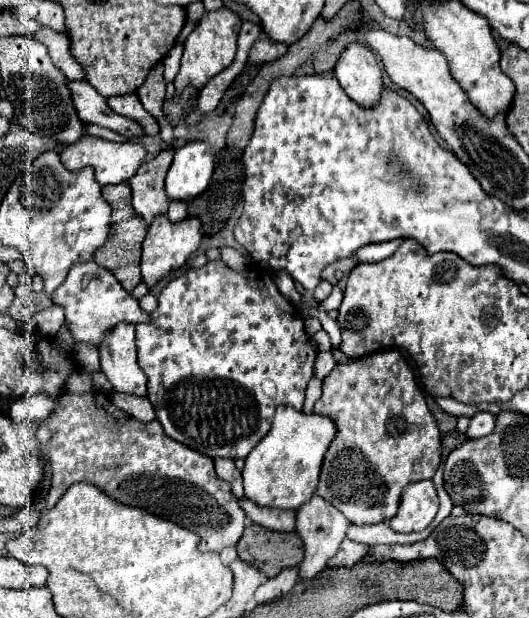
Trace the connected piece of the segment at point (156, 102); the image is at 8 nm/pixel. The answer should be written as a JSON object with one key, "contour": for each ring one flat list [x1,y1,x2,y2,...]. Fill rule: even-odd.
{"contour":[[160,61,160,63,148,73,146,81,144,81,142,87,138,89,138,97,140,97,142,105,144,105,144,109,158,121,158,125,160,125,160,137,162,137,164,141,172,141,172,137,174,137,172,131,174,131,174,129,172,129,172,125,166,121,166,115,164,115,164,111,162,111,164,91,166,91,166,81,164,81,162,73,164,73,164,65,162,65,162,61]]}

